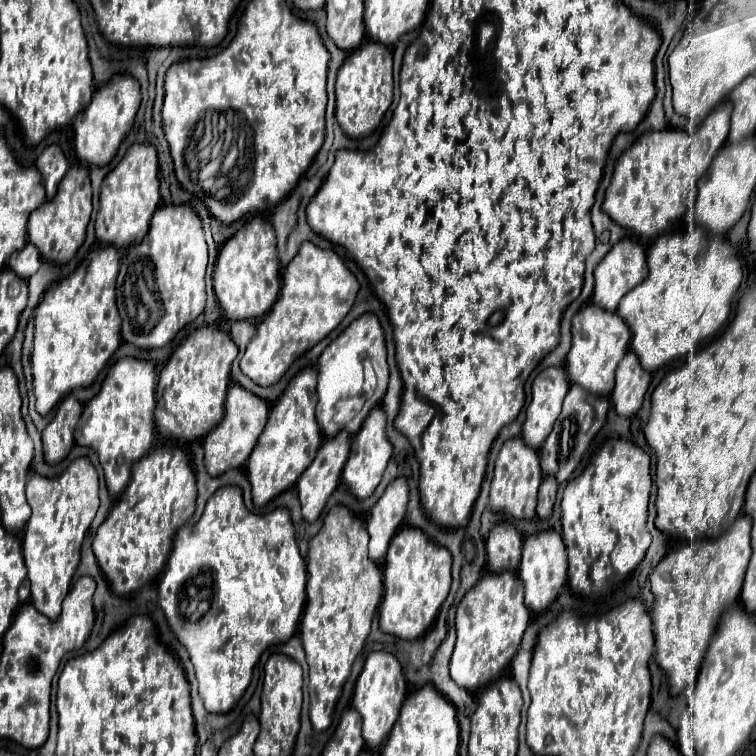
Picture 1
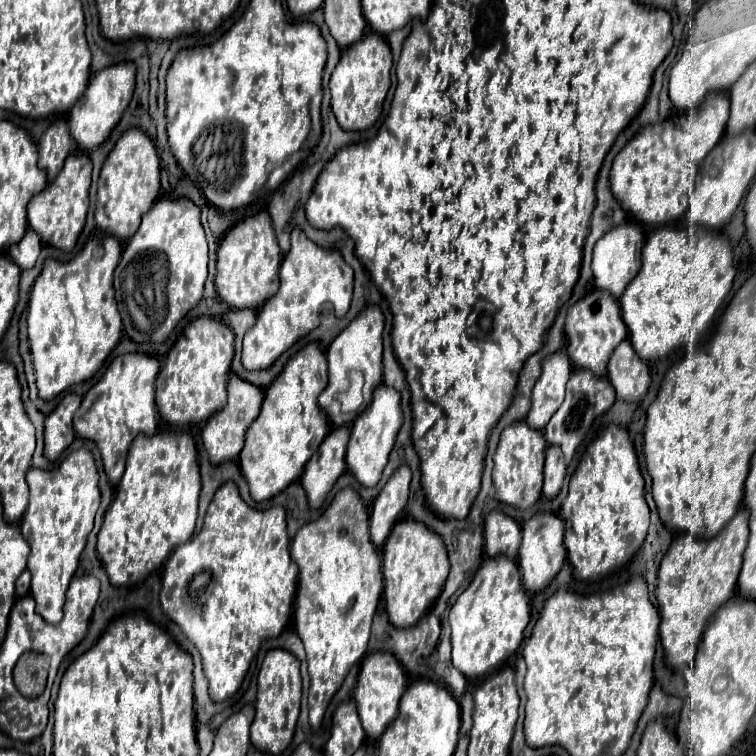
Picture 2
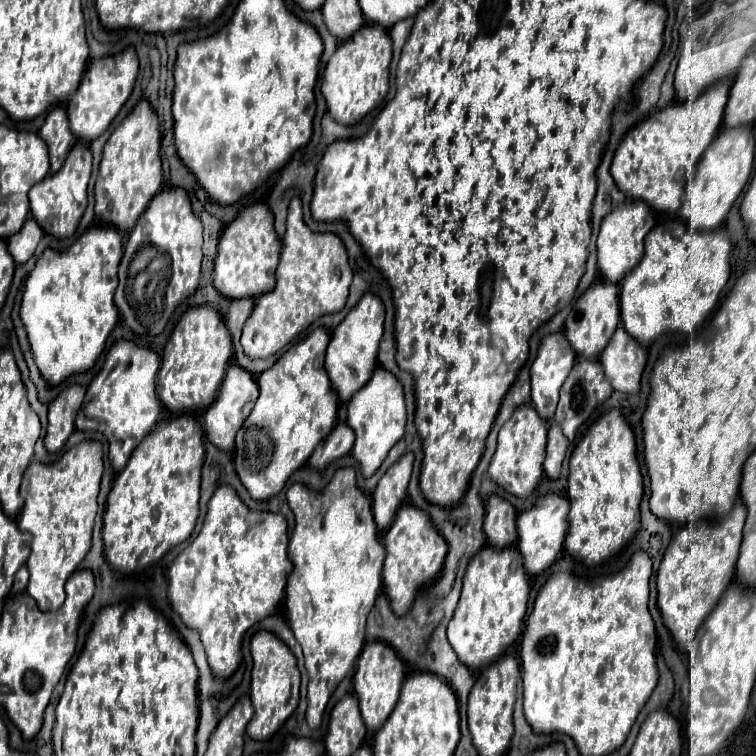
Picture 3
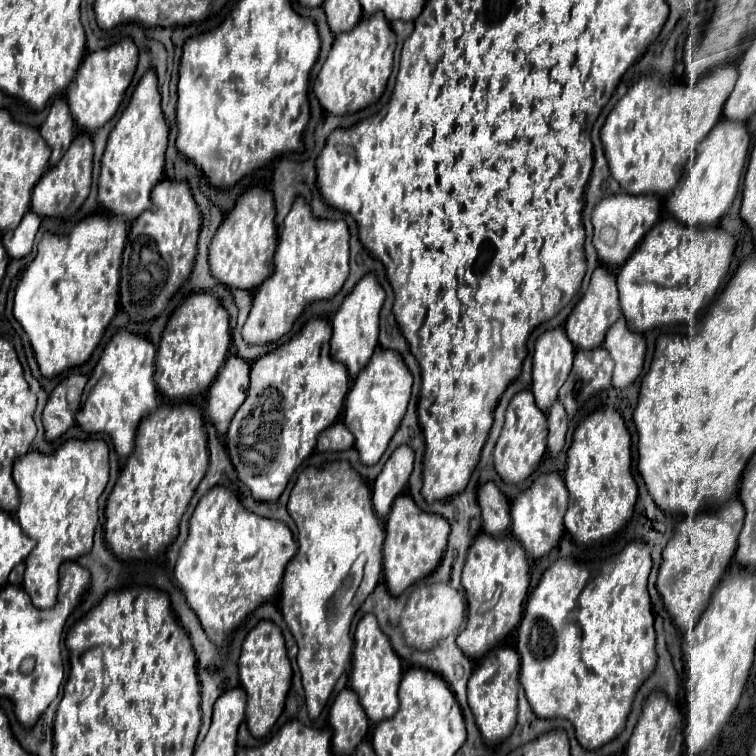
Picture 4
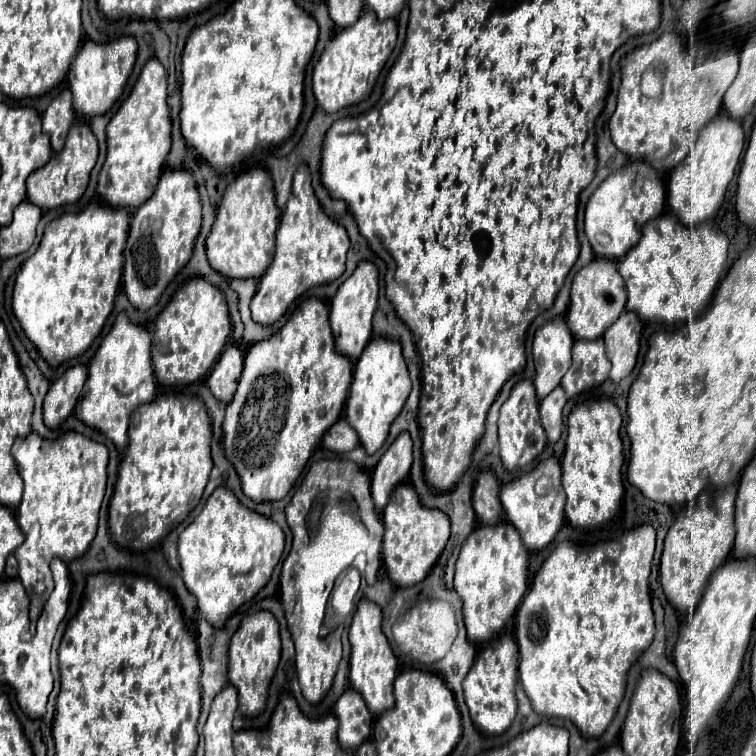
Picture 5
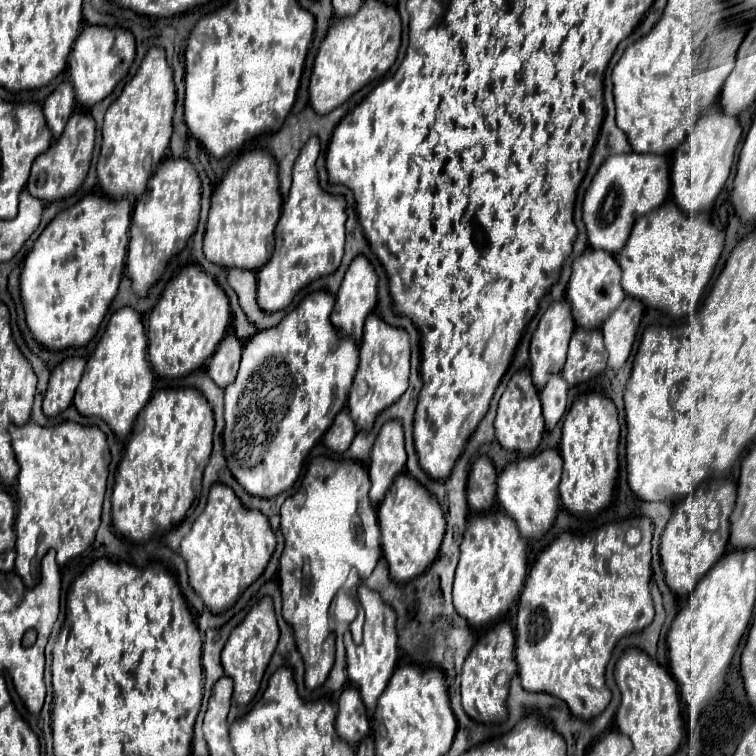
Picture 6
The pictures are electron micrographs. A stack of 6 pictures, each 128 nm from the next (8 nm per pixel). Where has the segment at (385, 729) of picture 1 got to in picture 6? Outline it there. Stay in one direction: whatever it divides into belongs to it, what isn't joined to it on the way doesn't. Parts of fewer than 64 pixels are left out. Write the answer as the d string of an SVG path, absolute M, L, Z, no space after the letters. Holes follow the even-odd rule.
M360 586L358 588L358 600L360 606L366 612L366 622L364 622L364 638L360 644L354 644L350 632L346 632L344 636L344 646L346 646L346 672L348 672L348 680L354 688L358 688L364 706L368 708L368 712L372 714L376 710L378 698L384 692L384 688L388 686L388 680L396 668L396 660L398 660L398 644L396 644L396 616L394 610L384 604L384 600L380 598L378 592Z

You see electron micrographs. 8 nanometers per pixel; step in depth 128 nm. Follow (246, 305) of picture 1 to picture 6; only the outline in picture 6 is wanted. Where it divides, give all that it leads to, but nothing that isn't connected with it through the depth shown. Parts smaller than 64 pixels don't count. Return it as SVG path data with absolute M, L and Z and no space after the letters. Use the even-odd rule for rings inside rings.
M266 150L244 152L226 172L212 194L212 206L204 236L208 262L224 268L258 272L274 252L274 228L280 218L282 196L278 190L278 168Z

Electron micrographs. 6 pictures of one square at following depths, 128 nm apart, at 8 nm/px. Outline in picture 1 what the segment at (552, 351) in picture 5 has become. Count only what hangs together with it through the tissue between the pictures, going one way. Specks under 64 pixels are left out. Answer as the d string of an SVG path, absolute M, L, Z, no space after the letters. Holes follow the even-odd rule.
M560 366L542 370L532 382L532 402L526 410L526 420L522 428L522 440L538 450L554 428L556 418L562 410L562 400L570 384Z

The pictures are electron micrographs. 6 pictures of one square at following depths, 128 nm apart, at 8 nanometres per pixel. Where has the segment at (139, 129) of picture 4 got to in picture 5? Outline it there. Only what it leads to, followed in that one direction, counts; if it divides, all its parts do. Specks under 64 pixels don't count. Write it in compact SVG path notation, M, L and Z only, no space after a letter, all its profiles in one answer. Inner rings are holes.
M150 58L142 74L124 100L120 110L108 124L108 156L98 176L98 194L116 208L136 210L156 190L158 178L164 170L164 160L170 152L170 110L168 110L168 78L158 58Z

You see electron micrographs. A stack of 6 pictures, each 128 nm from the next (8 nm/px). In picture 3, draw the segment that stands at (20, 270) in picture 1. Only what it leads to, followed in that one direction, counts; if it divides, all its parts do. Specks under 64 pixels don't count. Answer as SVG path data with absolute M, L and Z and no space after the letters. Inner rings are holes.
M30 218L24 222L22 230L16 236L8 238L8 252L18 266L26 264L32 258L40 238L42 238L42 228L36 224L36 220Z

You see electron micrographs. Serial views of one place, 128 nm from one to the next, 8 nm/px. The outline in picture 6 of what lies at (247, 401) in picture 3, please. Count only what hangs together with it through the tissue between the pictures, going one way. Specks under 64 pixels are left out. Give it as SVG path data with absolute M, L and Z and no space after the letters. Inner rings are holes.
M228 334L216 348L212 360L208 362L206 372L218 388L226 388L236 380L240 354L242 354L242 344L234 334Z

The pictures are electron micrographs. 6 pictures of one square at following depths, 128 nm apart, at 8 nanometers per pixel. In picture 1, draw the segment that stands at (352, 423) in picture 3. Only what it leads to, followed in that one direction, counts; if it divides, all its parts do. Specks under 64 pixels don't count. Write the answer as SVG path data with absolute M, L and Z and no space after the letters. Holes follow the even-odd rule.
M376 406L368 418L364 420L364 428L360 428L360 432L356 436L352 436L352 446L350 446L350 456L348 456L348 462L344 466L344 474L342 474L342 482L344 486L358 498L358 500L364 500L368 498L376 486L380 484L382 480L382 472L388 464L392 456L392 444L390 440L386 438L386 414L380 406Z

